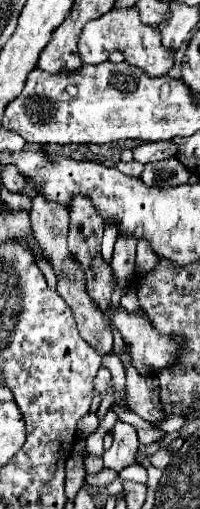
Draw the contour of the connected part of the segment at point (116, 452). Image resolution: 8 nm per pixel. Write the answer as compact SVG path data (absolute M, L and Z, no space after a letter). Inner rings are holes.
M115 424L113 446L103 452L105 468L121 472L125 466L135 462L135 452L139 448L137 430L131 424Z

